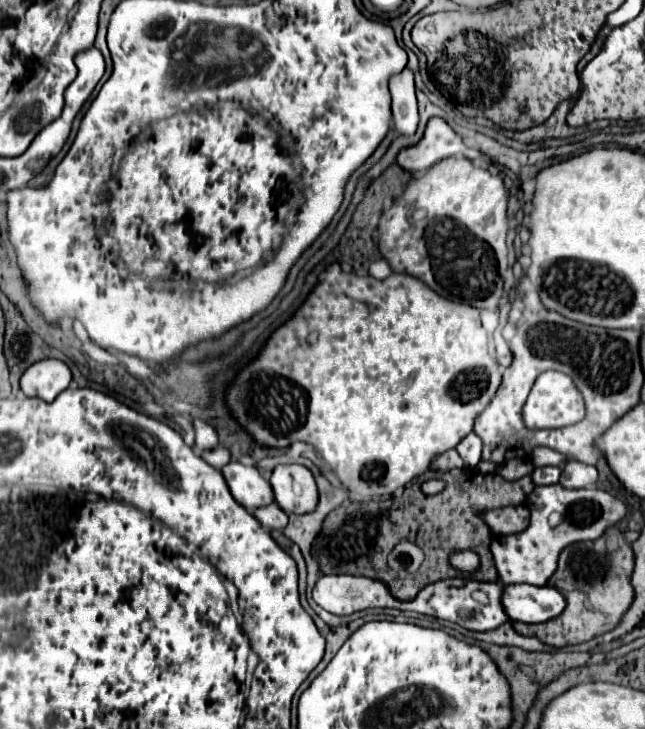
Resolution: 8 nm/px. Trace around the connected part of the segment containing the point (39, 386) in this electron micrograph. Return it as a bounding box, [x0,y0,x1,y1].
[20,360,72,402]

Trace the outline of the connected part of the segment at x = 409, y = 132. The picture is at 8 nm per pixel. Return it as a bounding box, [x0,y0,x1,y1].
[390,68,418,136]

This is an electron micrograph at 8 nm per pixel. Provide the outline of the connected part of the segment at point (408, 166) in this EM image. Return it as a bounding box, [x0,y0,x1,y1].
[398,118,468,172]

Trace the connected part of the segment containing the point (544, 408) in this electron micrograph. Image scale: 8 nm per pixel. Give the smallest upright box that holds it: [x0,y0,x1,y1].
[522,370,584,430]

